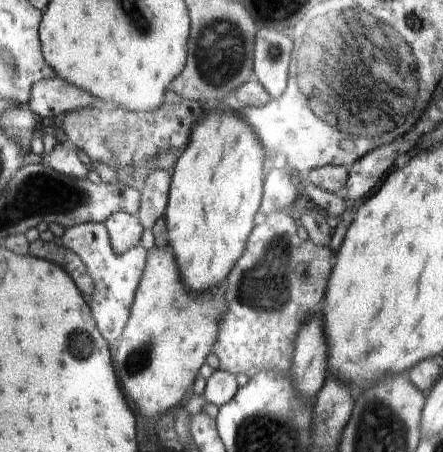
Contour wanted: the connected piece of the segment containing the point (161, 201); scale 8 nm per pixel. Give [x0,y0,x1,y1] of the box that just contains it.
[137,171,171,229]

